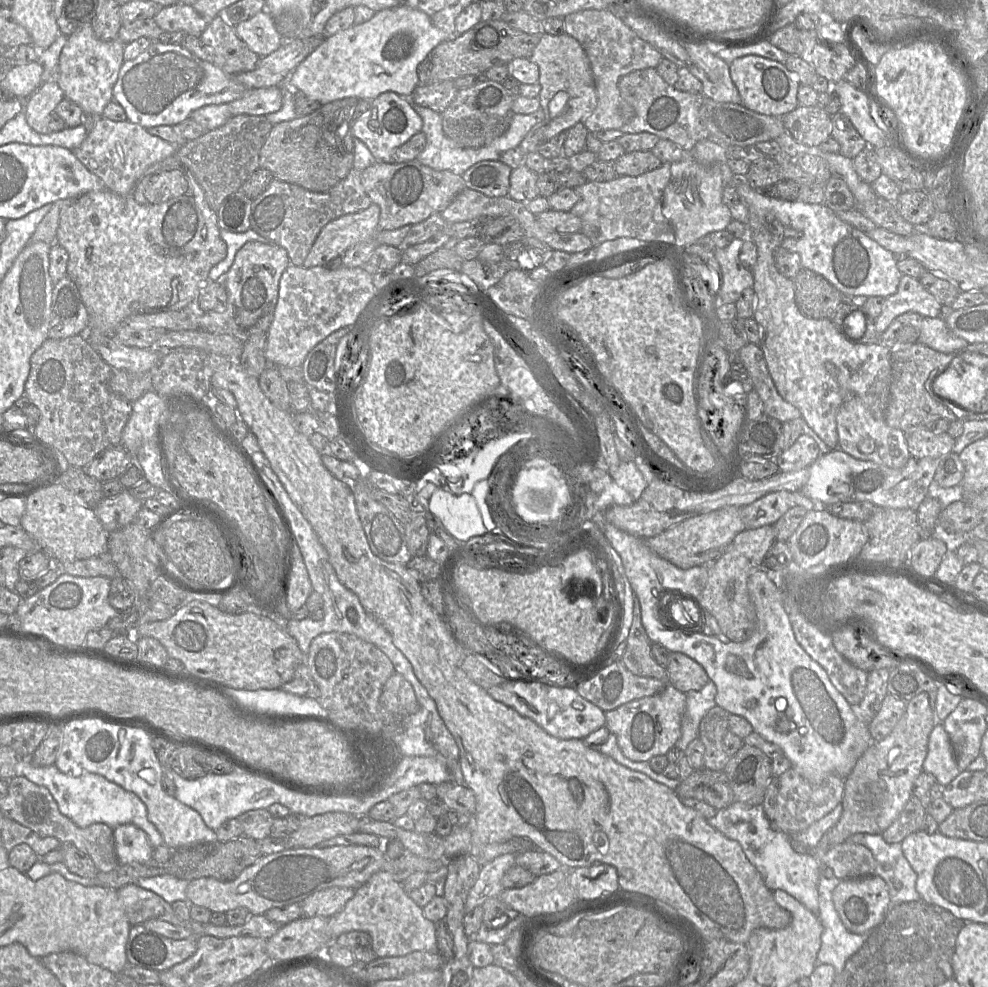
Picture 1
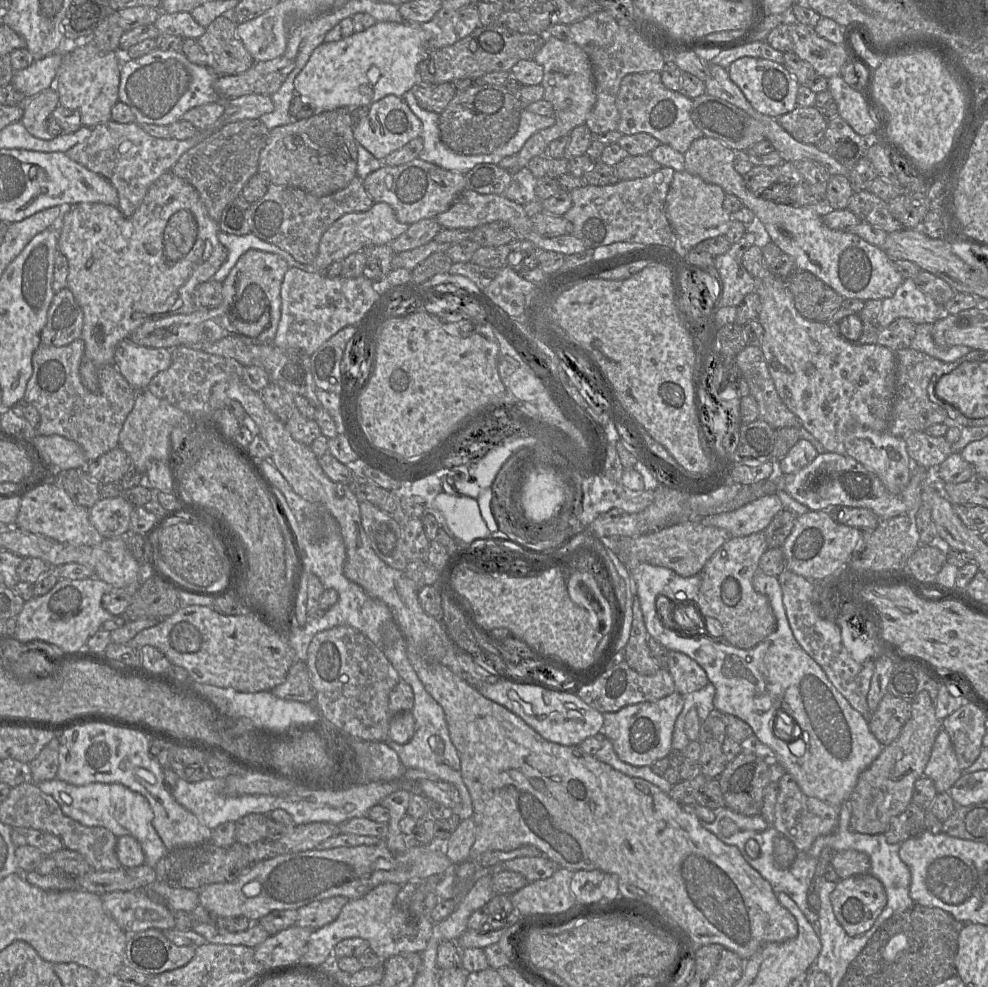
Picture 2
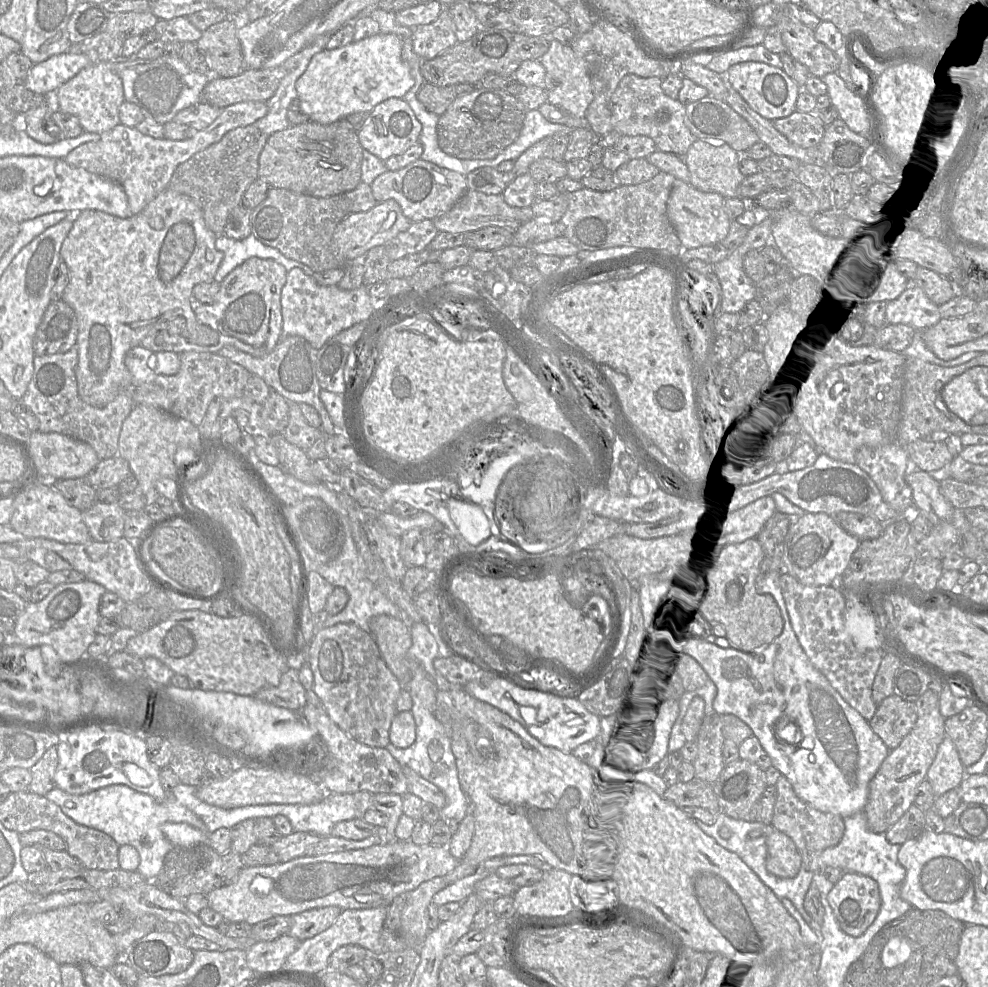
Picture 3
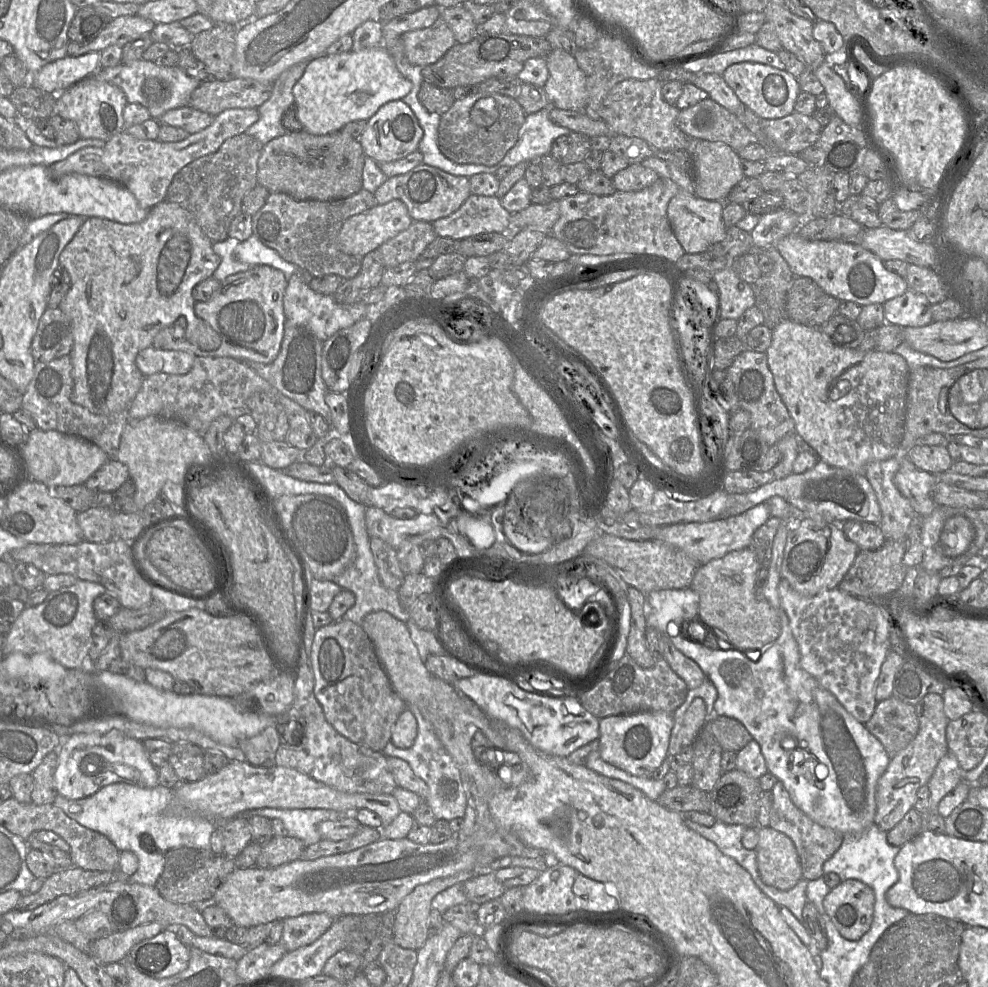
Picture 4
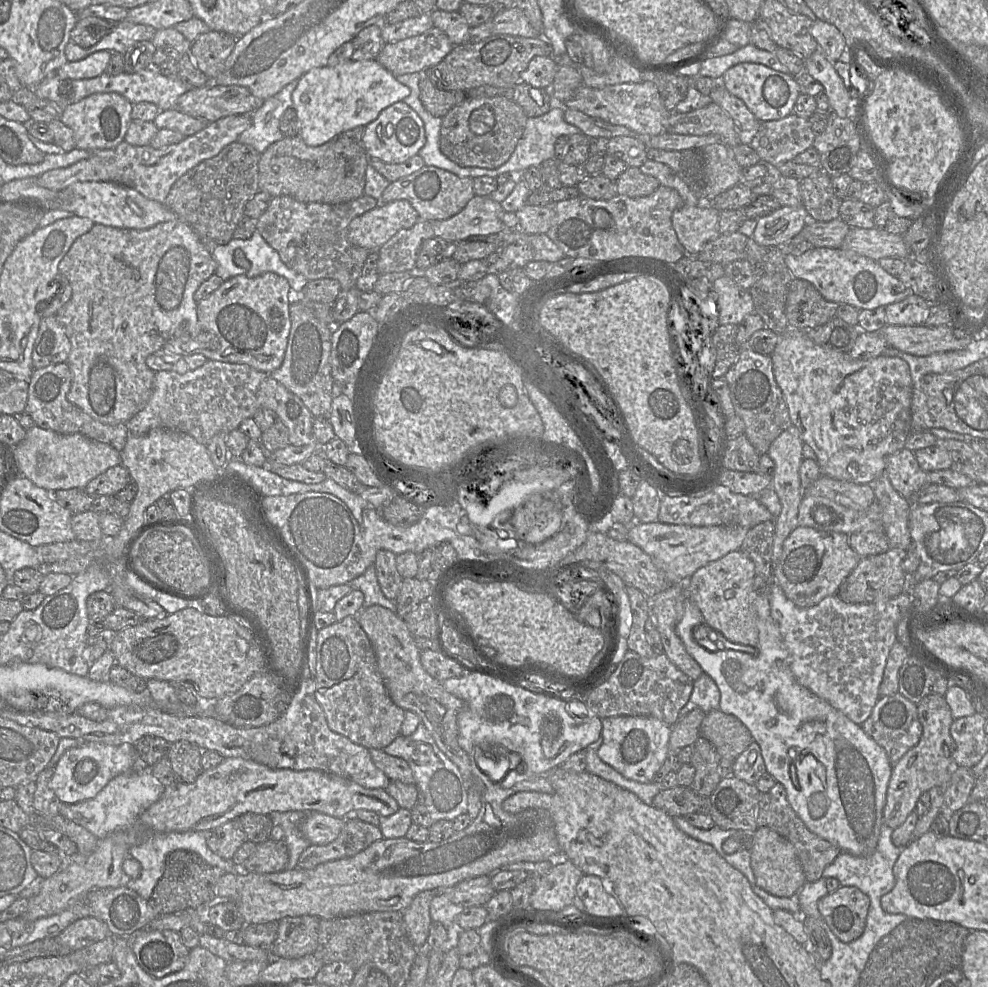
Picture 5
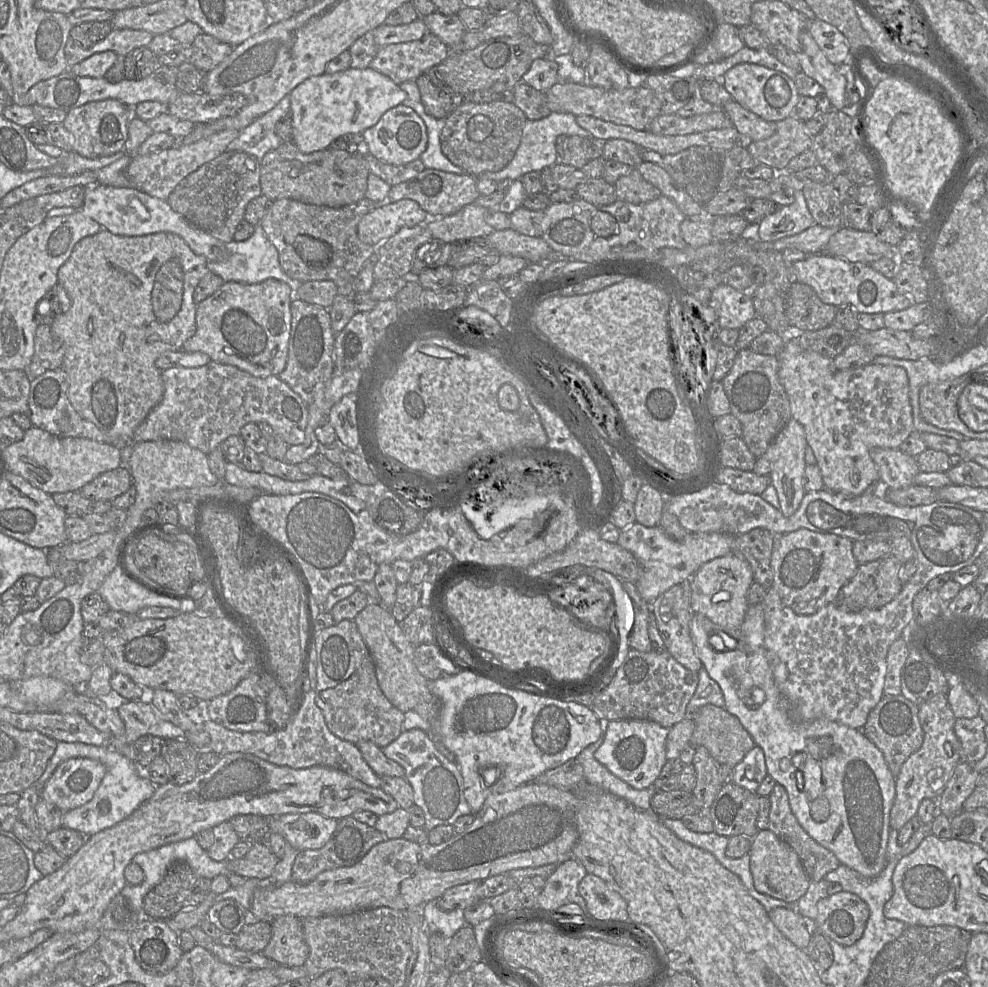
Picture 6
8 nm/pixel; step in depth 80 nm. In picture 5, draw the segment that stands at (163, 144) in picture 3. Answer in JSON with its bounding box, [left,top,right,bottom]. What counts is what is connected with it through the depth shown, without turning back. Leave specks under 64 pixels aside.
[37,114,252,203]

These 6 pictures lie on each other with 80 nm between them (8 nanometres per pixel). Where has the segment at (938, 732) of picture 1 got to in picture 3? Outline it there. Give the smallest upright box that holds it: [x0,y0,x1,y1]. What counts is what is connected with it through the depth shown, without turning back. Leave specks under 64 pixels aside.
[926,736,965,797]

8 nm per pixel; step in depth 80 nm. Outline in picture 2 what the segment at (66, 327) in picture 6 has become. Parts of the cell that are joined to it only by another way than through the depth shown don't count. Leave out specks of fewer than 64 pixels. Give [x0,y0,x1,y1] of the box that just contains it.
[58,171,228,392]

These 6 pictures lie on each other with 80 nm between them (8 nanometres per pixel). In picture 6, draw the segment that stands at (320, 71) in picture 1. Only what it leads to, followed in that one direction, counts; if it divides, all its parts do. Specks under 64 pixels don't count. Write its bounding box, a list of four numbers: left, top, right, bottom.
[289,67,407,154]

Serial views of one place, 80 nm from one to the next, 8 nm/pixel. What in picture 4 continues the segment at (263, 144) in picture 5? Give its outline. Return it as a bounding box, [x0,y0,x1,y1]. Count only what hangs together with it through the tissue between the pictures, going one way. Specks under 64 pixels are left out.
[245,62,309,144]

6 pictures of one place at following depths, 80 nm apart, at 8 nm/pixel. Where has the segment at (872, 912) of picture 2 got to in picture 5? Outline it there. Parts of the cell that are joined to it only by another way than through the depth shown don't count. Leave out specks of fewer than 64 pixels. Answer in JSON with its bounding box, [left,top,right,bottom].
[818,886,870,943]

